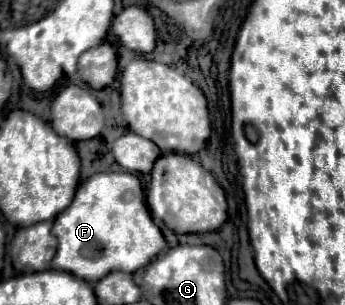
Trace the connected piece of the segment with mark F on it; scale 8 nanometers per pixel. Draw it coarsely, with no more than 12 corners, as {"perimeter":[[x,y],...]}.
{"perimeter":[[96,172],[56,216],[52,268],[96,282],[166,248],[130,172]]}

